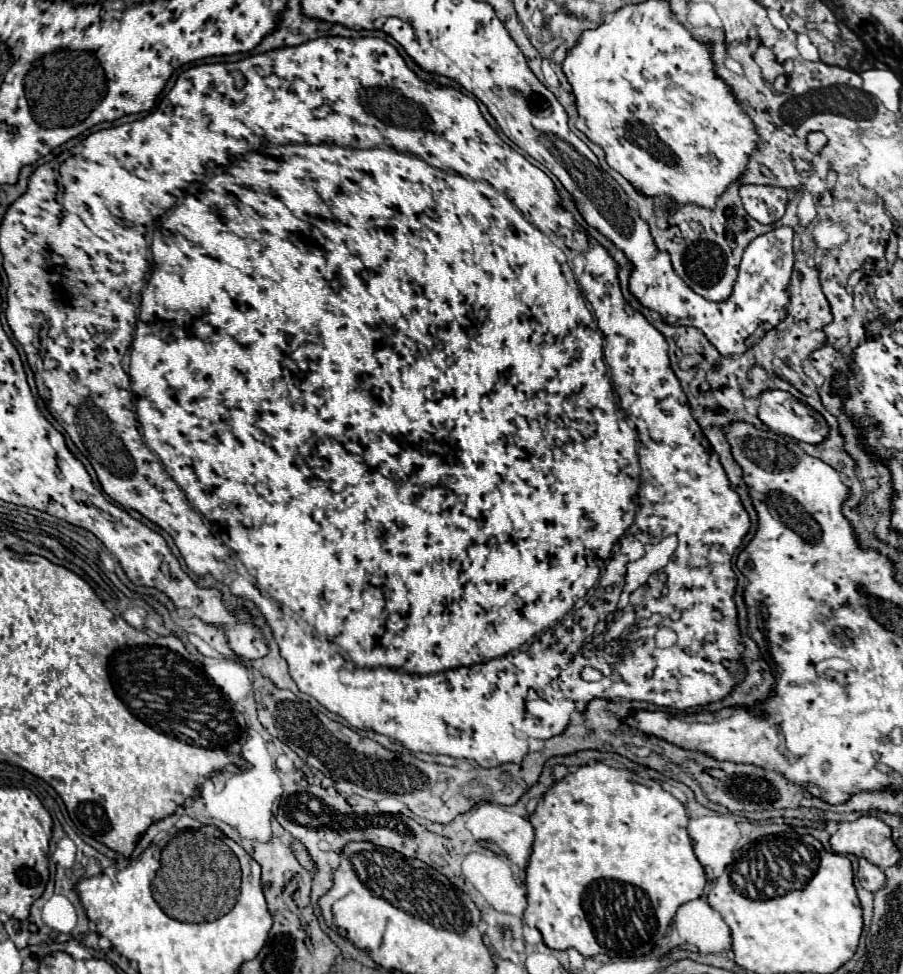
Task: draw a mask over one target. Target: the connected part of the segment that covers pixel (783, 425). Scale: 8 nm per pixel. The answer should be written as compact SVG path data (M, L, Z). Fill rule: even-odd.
M786 391L762 393L758 417L770 429L778 431L780 435L788 435L796 441L820 445L828 439L828 423L824 421L824 417L814 409L810 411L798 401L794 415L794 397Z

